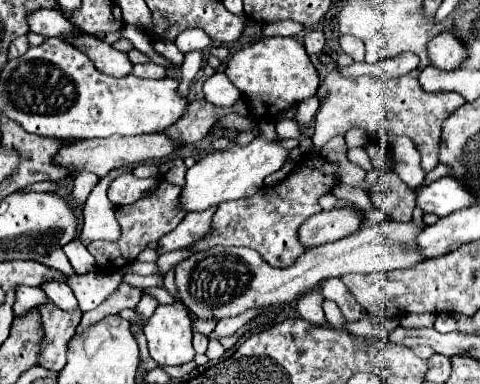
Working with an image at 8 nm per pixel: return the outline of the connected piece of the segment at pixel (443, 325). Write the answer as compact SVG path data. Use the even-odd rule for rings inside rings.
M437 315L435 329L439 333L451 333L451 331L457 331L457 323L455 323L453 315Z

